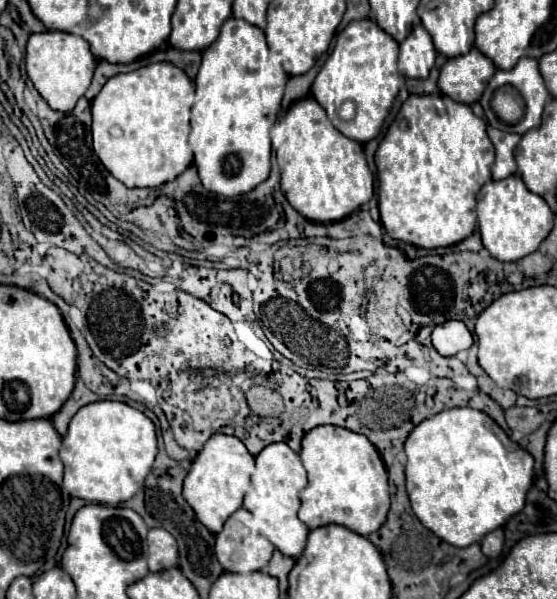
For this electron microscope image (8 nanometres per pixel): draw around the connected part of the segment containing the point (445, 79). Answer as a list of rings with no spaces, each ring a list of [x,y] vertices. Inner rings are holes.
[[[472,48],[464,56],[446,60],[440,70],[438,88],[444,96],[470,106],[480,100],[486,82],[490,82],[494,72],[496,66],[490,62],[490,58]]]

